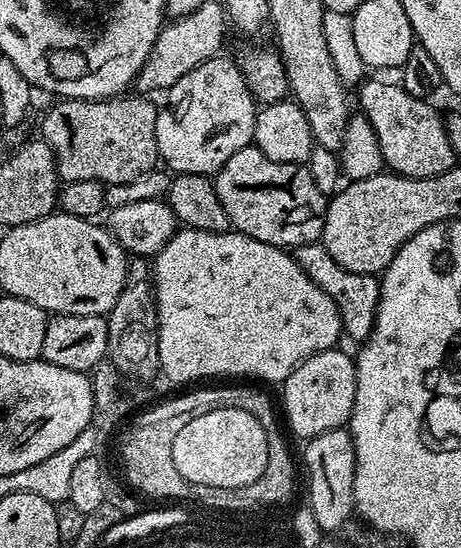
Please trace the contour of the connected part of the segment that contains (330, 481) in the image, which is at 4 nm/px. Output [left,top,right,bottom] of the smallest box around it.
[303,428,355,532]

